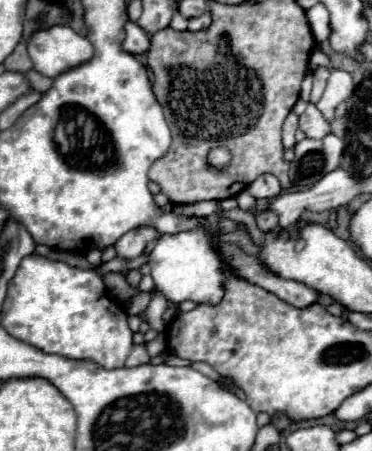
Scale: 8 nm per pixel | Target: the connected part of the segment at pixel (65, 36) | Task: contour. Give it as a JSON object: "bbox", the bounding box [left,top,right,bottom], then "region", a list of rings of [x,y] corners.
{"bbox":[26,26,92,78],"region":[[[68,26],[36,30],[26,46],[28,56],[34,62],[34,70],[48,78],[56,78],[64,70],[92,58],[92,44]]]}

